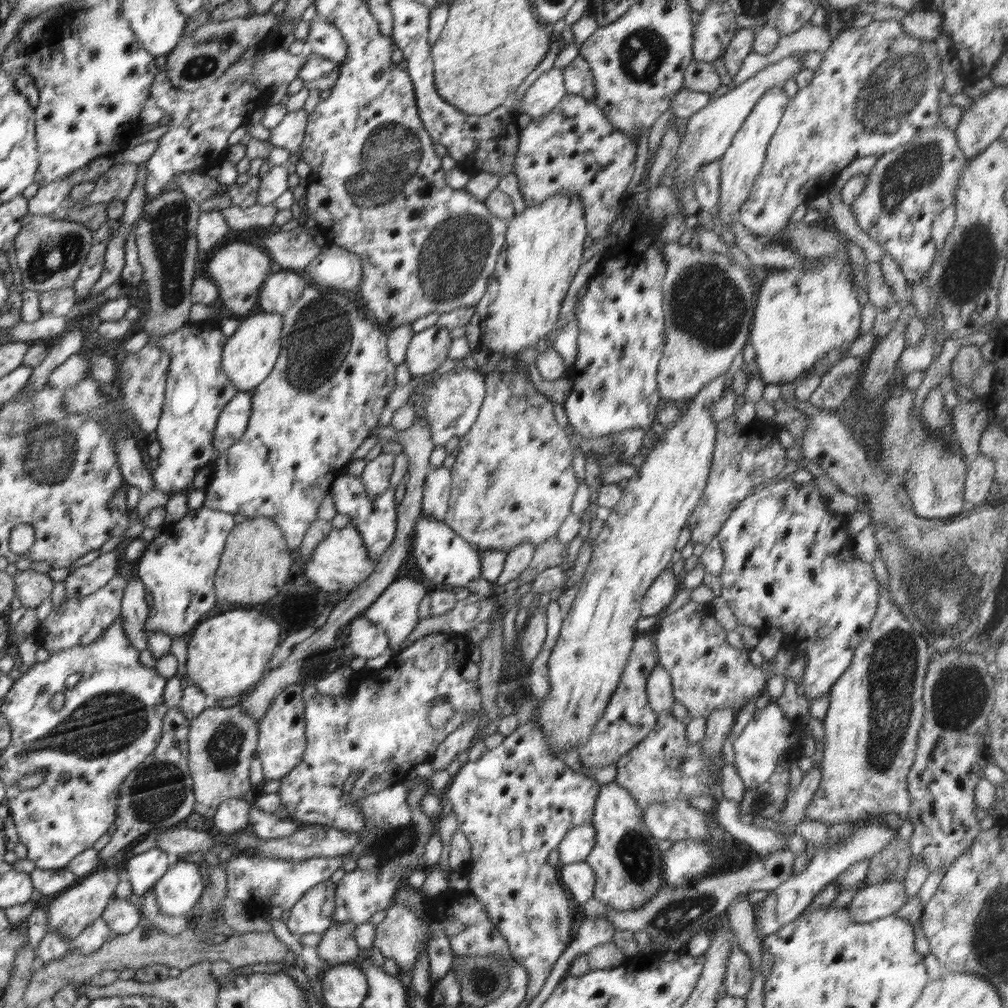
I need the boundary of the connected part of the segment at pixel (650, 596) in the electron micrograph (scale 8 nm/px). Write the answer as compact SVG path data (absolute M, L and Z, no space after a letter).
M671 570L662 572L648 588L641 602L641 616L656 616L674 600L679 577Z

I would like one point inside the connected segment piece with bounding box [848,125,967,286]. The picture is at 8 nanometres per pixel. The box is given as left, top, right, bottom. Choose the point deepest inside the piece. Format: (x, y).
(907, 187)

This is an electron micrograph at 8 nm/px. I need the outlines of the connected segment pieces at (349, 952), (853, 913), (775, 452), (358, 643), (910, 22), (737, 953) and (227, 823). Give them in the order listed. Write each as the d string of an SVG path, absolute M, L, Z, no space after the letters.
M340 921L324 931L317 946L318 958L324 963L324 969L351 964L360 954L353 937L356 925L352 921Z
M882 881L865 886L846 908L855 923L869 923L896 914L906 902L907 894L902 882Z
M731 415L718 422L716 428L710 474L701 499L696 503L696 508L687 522L692 543L701 543L704 546L716 539L738 503L751 494L758 484L778 476L788 460L787 449L776 440L781 427L774 422L755 419L749 424L741 425Z
M363 613L350 623L349 647L354 658L373 659L389 649L389 638L379 628L365 619Z
M925 8L909 10L907 15L899 21L902 31L916 39L932 41L942 33L942 15L935 10Z
M736 948L727 958L726 974L723 980L724 992L727 996L745 998L750 992L753 970L749 956Z
M230 798L223 801L209 821L209 827L214 827L219 833L238 833L249 828L250 808L243 798Z

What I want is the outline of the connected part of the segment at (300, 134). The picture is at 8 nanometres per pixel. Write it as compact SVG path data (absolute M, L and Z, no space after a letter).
M303 108L296 112L287 112L284 119L270 129L269 141L273 146L286 148L292 154L299 152L300 145L303 144L307 122L307 112Z

